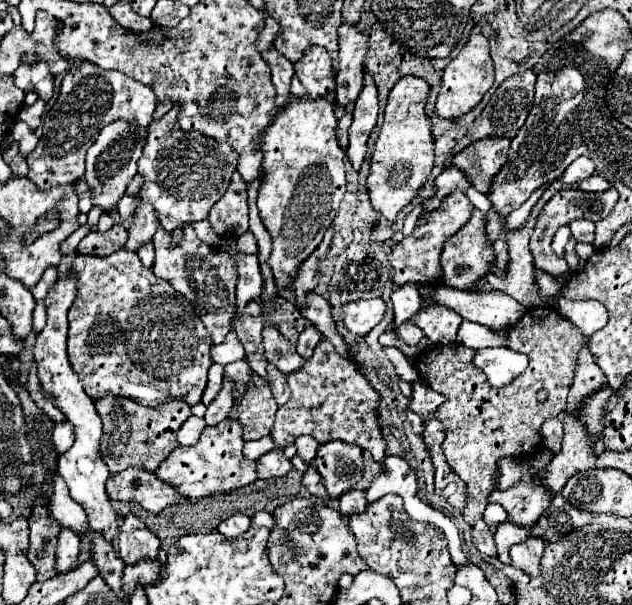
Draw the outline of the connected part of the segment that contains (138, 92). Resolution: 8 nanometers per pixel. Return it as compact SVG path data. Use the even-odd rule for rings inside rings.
M77 62L63 82L55 106L49 110L41 124L41 142L27 156L29 174L27 178L41 190L49 190L57 184L71 184L83 178L85 154L95 142L97 134L115 120L137 122L137 126L147 126L155 112L155 94L145 84L111 70L101 70L91 62Z

